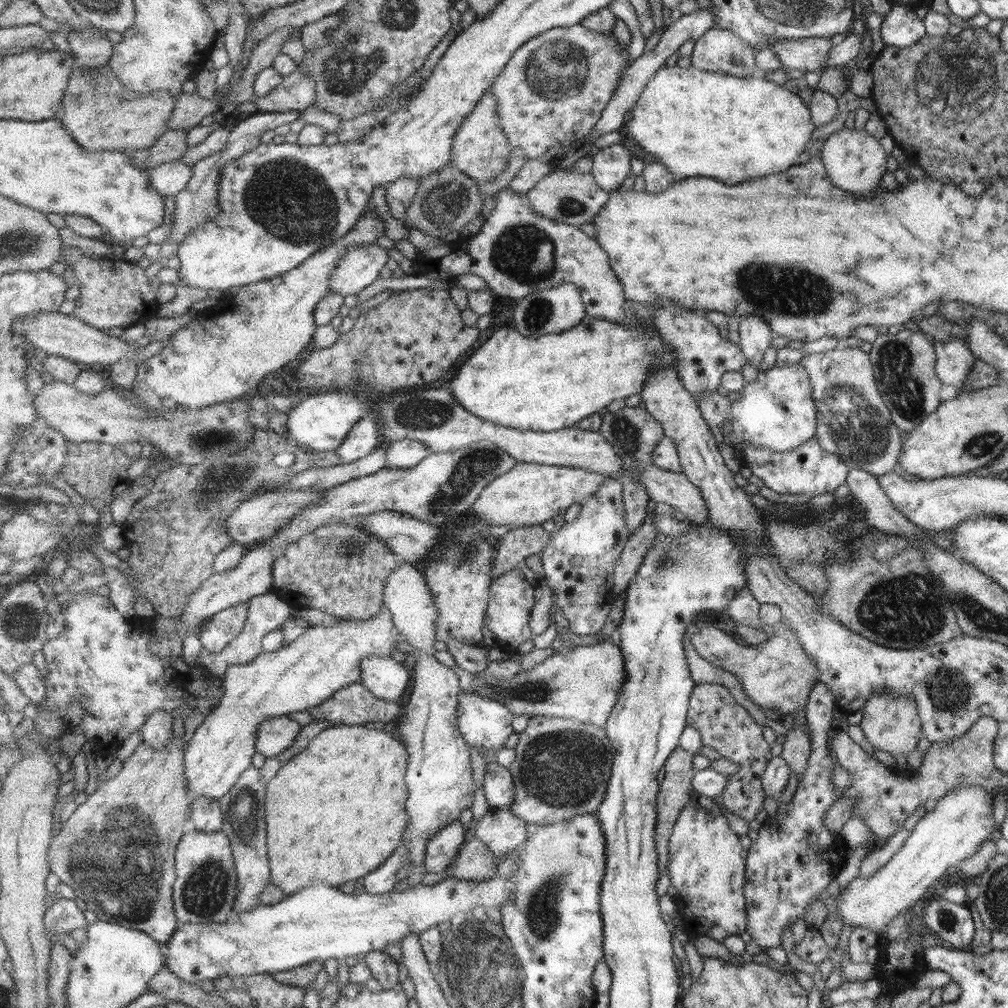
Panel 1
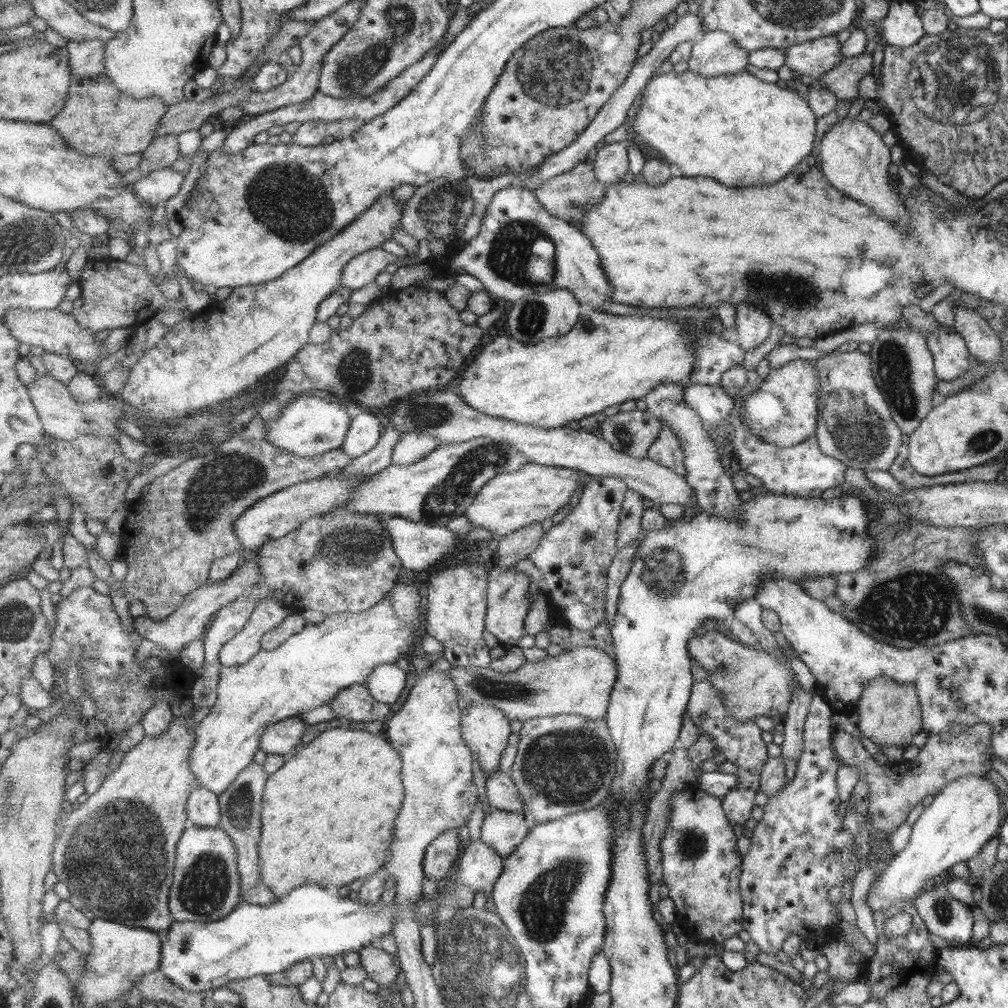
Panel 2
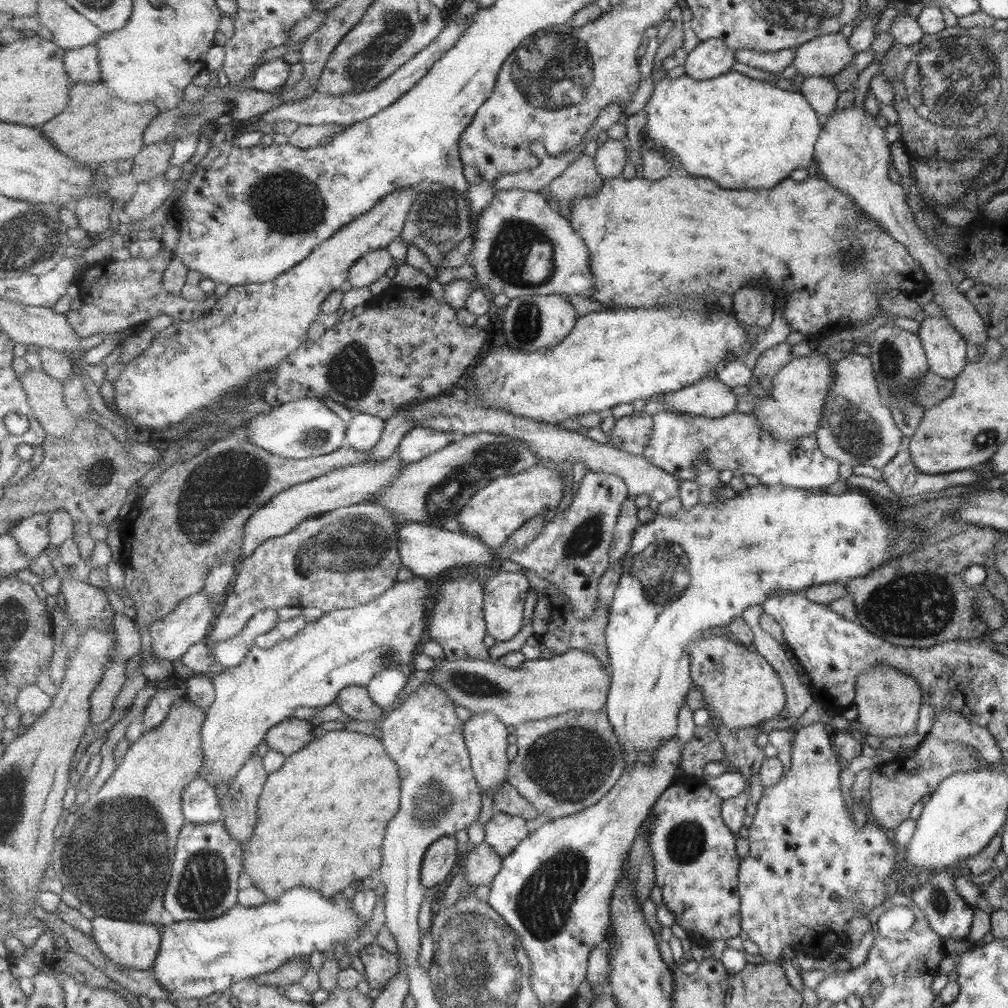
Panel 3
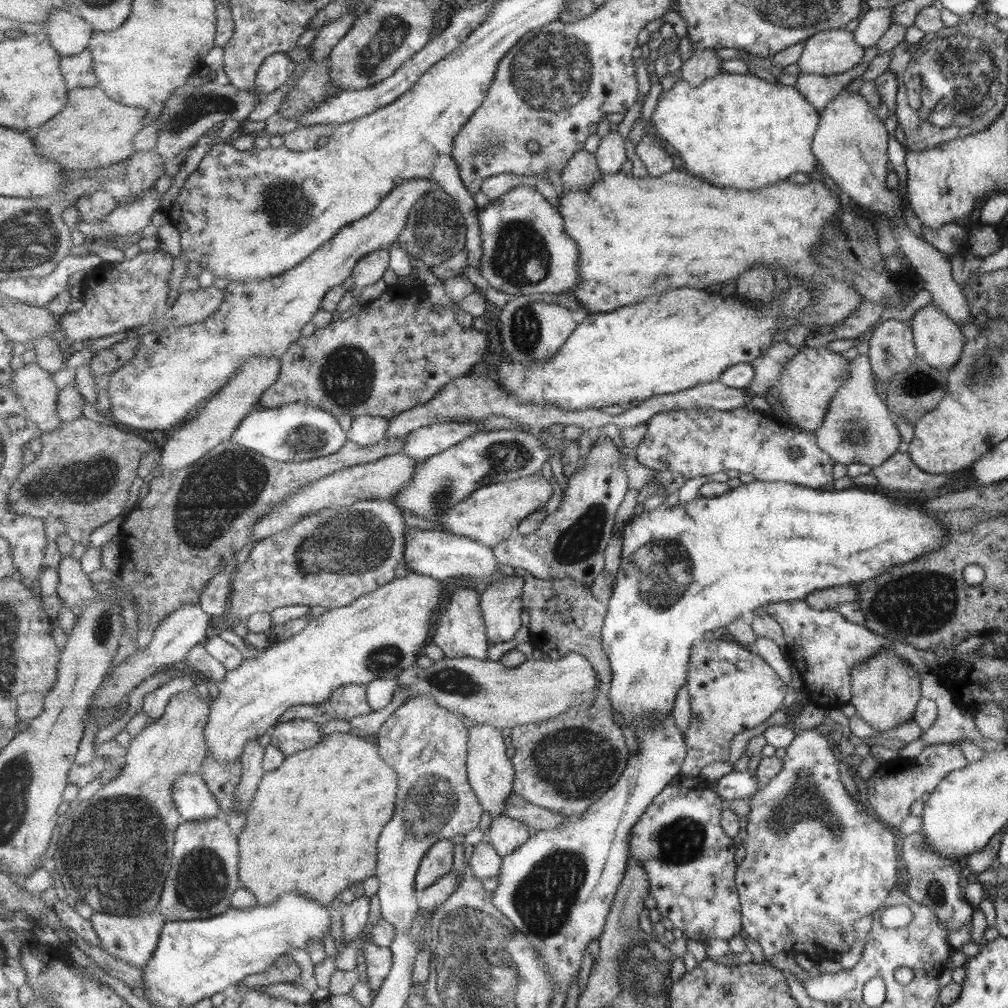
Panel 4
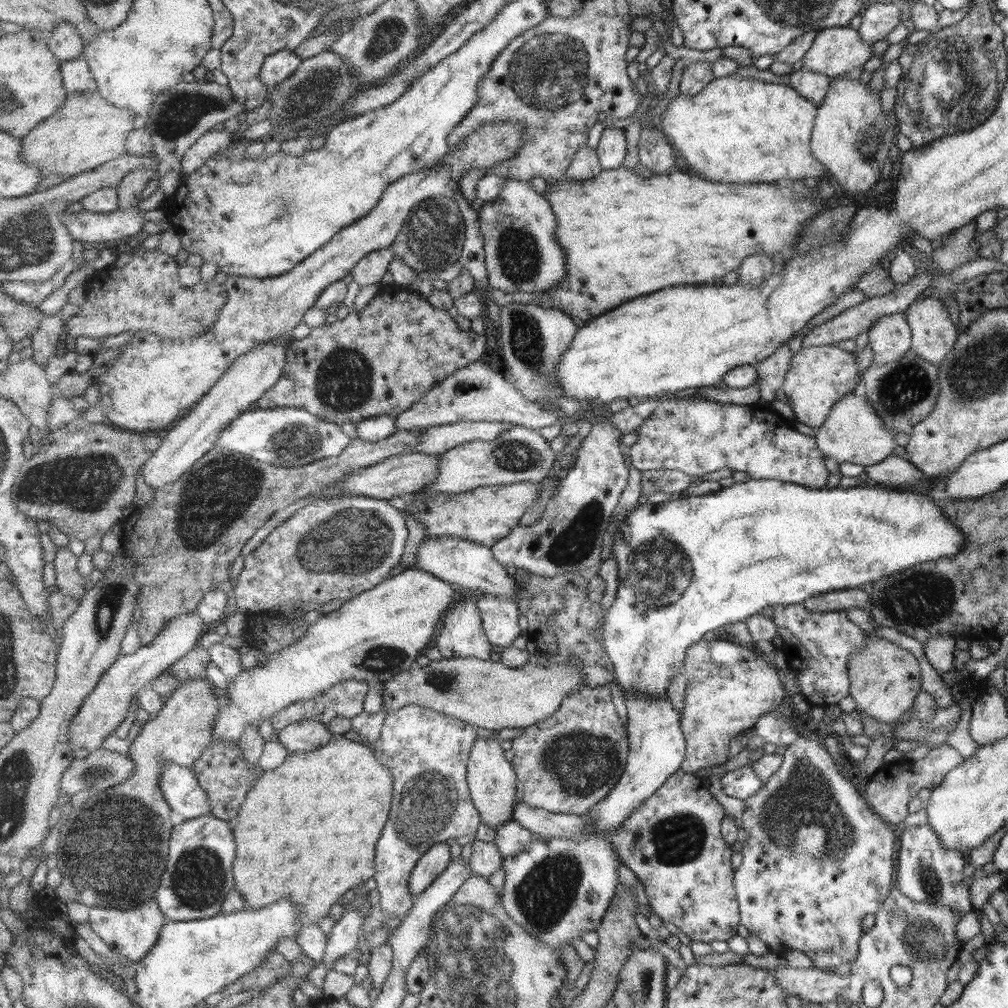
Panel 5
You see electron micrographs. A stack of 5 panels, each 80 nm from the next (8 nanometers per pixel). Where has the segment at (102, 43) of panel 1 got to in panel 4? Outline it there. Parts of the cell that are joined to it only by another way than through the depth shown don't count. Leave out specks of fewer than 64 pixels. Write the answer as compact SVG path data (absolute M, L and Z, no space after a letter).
M88 48L79 54L63 57L62 71L70 90L99 86L96 59L93 58L92 50Z

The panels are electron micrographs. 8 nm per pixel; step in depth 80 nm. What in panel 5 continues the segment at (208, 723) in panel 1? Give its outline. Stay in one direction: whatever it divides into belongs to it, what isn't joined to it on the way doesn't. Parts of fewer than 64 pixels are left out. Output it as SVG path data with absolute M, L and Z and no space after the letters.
M411 566L338 609L322 614L294 644L272 654L265 664L259 662L234 677L227 688L229 699L220 703L213 740L240 746L241 735L249 725L259 726L263 718L271 718L281 708L318 697L341 681L377 684L408 671L431 644L437 624L453 602L455 585Z

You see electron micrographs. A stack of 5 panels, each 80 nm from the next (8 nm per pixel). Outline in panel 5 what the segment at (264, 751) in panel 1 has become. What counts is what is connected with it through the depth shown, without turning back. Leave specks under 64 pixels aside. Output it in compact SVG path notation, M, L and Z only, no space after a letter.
M305 719L290 724L274 739L283 744L289 753L309 753L329 745L333 736L326 724Z

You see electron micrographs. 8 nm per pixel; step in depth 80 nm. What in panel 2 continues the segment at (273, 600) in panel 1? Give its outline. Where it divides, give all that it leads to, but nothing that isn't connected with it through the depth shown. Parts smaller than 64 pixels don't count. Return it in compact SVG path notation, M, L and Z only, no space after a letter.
M262 598L243 631L220 650L222 666L249 662L262 649L267 632L277 628L289 616L289 608L276 598Z

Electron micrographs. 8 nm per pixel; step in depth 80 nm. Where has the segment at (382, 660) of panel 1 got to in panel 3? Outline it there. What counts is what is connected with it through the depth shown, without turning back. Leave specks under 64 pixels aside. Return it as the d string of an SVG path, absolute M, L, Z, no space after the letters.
M388 668L369 683L368 691L371 698L382 708L390 707L405 688L409 676L402 668Z

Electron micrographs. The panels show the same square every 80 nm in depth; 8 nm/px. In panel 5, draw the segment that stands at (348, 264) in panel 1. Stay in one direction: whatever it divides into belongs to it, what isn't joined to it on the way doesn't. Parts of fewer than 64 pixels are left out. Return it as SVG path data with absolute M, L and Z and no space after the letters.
M390 248L374 251L367 254L353 267L350 274L357 286L377 285L383 280L383 276L390 272L393 263L394 253Z

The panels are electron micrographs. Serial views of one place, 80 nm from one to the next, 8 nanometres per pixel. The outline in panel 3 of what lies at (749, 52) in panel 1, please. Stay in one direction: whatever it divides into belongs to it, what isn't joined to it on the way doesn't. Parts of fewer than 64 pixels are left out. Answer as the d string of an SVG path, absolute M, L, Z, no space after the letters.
M710 38L705 42L699 42L697 46L689 53L686 64L684 65L685 73L695 80L709 80L710 78L720 77L728 73L731 64L736 62L735 50L729 49L720 38Z

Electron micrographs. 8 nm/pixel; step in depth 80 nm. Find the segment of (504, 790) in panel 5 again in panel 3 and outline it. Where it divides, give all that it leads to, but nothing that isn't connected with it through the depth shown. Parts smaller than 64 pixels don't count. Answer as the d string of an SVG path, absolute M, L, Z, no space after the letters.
M484 712L473 714L465 722L463 730L472 760L473 775L483 794L492 798L493 793L497 793L500 786L505 783L505 779L508 779L510 762L507 758L507 748L509 748L507 724L501 722L496 714Z

